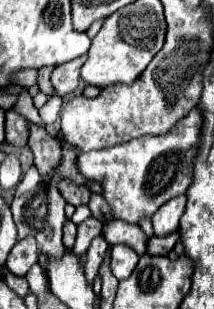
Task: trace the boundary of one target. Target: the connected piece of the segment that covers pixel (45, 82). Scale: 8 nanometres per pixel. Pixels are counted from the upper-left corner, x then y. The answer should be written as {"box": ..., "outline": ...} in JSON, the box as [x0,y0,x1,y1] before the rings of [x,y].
{"box":[38,67,56,97],"outline":[[[44,67],[44,69],[40,69],[40,83],[38,83],[38,87],[40,87],[40,91],[42,91],[46,97],[54,97],[54,95],[56,95],[56,91],[54,91],[54,87],[52,87],[52,83],[50,83],[50,73],[52,73],[52,69],[54,69],[54,67]]]}

